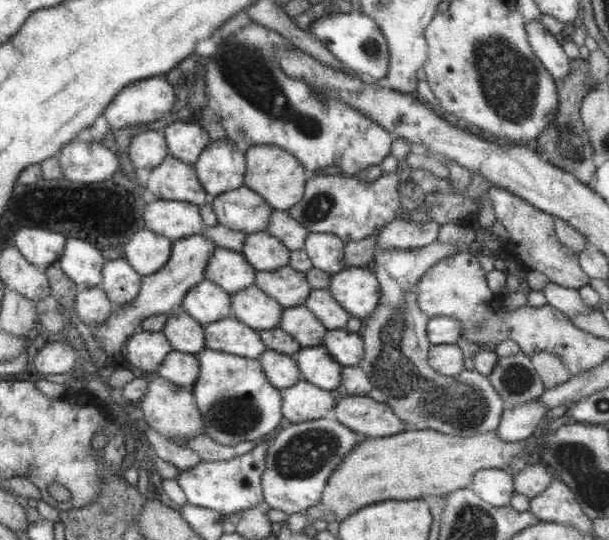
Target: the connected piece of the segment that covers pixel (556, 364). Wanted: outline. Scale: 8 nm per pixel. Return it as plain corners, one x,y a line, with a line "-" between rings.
534,351
529,357
544,388
554,388
571,377
566,365
563,365
562,359
557,354
548,351

